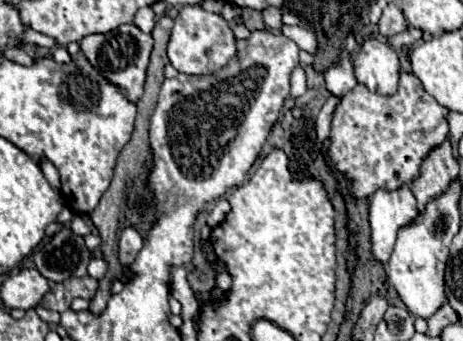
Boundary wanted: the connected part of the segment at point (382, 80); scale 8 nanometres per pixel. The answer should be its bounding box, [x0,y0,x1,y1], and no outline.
[353,38,399,94]

